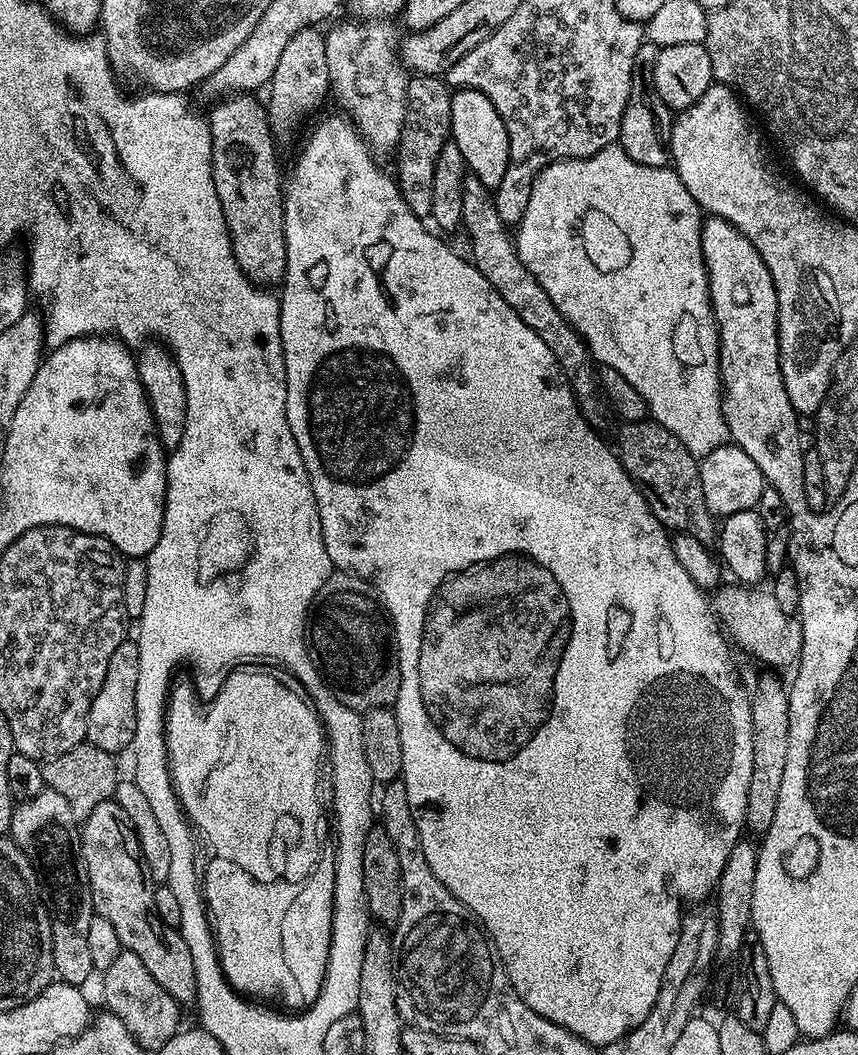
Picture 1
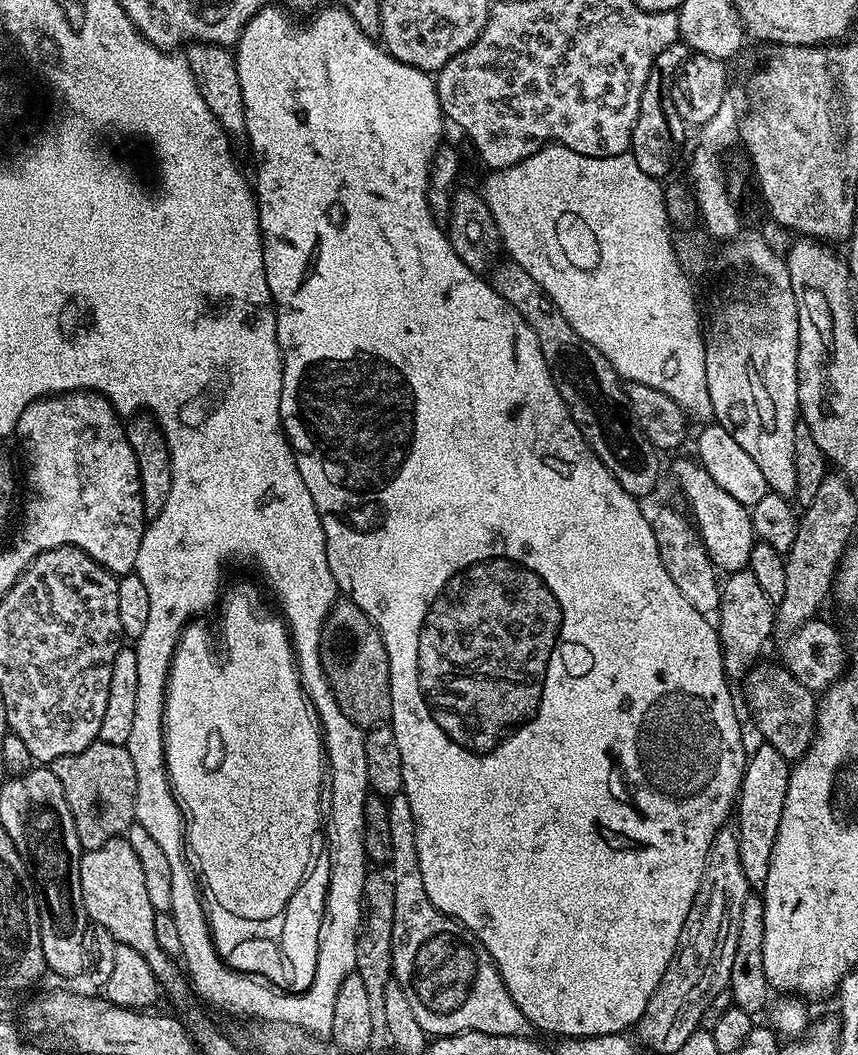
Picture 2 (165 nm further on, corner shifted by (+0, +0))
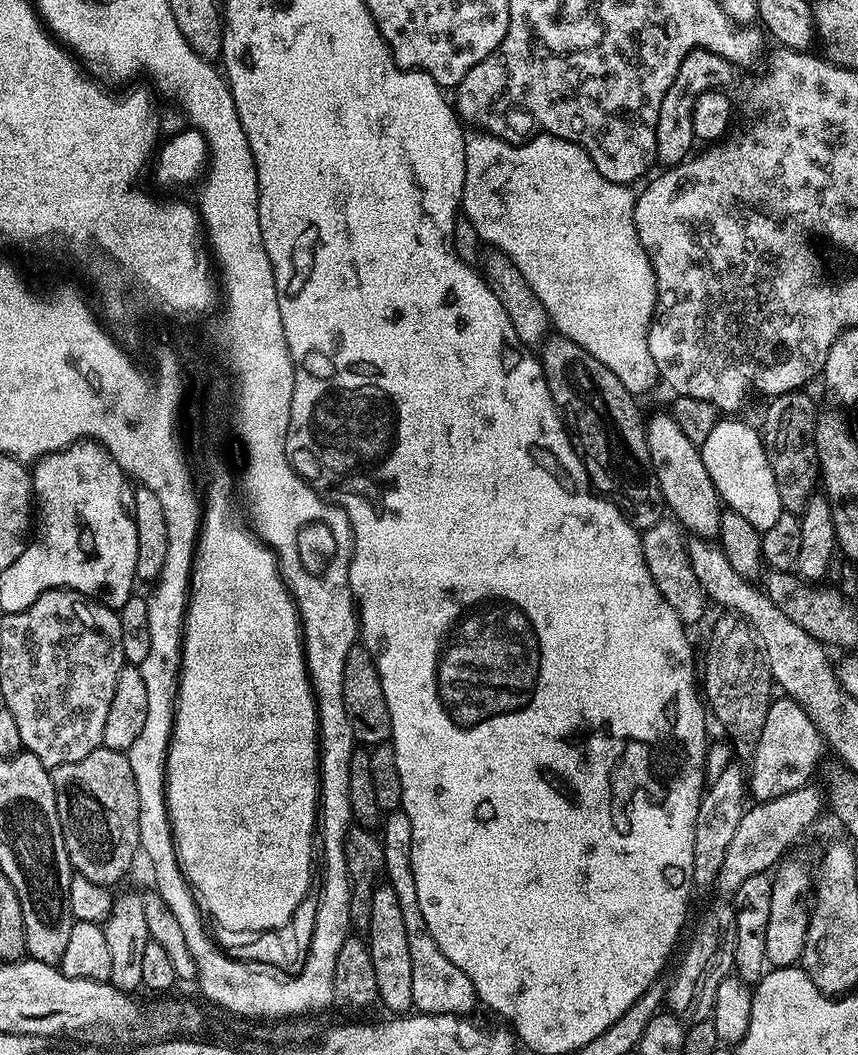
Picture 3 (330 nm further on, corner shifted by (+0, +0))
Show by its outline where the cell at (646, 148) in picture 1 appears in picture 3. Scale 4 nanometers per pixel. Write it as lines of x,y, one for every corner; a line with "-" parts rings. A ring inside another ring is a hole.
705,48
694,49
682,62
680,73
674,78
670,90
666,90
666,98
662,98
662,106
658,110
658,126
656,127
656,159
661,165
671,166
689,159
693,151
694,137
692,135
692,107
707,88
713,86
728,86
732,80
733,65
726,58

